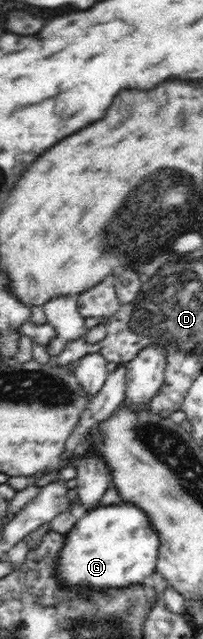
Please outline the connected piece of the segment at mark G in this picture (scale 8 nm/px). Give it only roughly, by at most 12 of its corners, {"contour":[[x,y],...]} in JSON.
{"contour":[[134,503],[78,514],[58,583],[147,583],[160,540]]}

